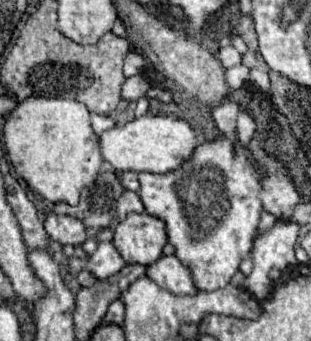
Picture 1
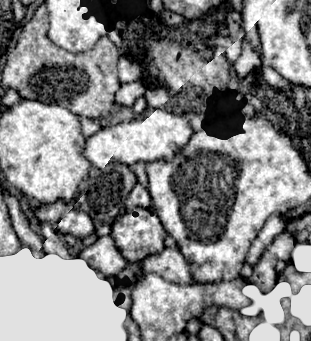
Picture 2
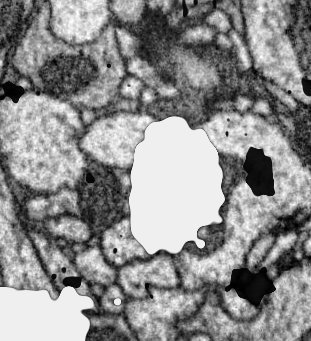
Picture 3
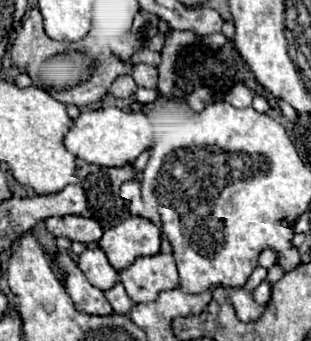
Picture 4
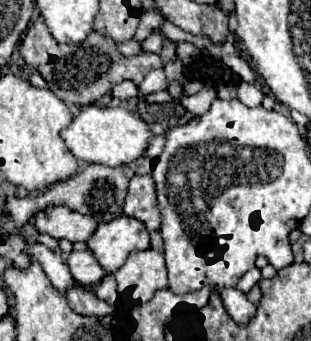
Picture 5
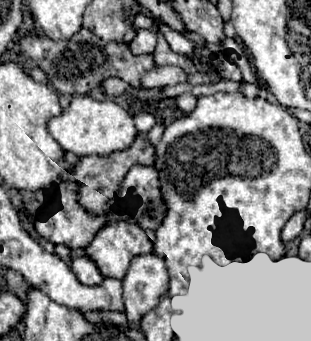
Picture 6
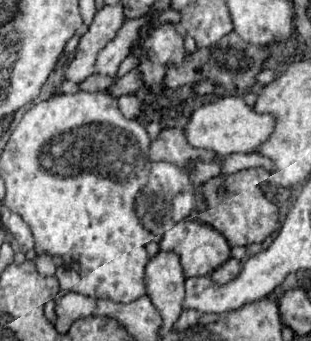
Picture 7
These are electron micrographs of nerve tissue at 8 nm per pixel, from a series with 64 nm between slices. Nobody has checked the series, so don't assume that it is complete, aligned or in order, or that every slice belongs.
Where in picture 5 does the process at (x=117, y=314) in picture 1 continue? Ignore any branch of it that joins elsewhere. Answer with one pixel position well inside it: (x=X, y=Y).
(x=108, y=291)

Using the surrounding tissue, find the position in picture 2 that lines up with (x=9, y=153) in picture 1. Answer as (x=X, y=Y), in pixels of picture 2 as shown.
(x=4, y=160)

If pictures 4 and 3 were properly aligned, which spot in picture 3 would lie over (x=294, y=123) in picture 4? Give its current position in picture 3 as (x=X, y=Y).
(x=301, y=124)

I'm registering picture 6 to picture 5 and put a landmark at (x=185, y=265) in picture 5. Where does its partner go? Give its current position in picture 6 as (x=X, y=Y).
(x=180, y=259)

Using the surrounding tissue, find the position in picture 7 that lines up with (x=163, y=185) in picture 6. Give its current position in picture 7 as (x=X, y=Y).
(x=149, y=187)

